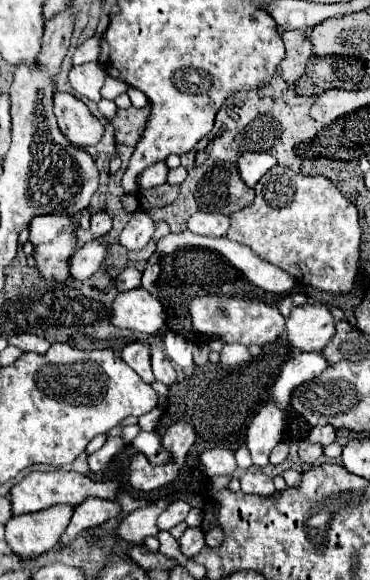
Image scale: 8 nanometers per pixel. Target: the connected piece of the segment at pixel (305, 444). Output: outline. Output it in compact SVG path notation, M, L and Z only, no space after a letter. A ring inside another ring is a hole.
M302 440L298 454L300 454L302 462L314 462L322 454L322 450L324 448L320 444L310 444L310 440Z

